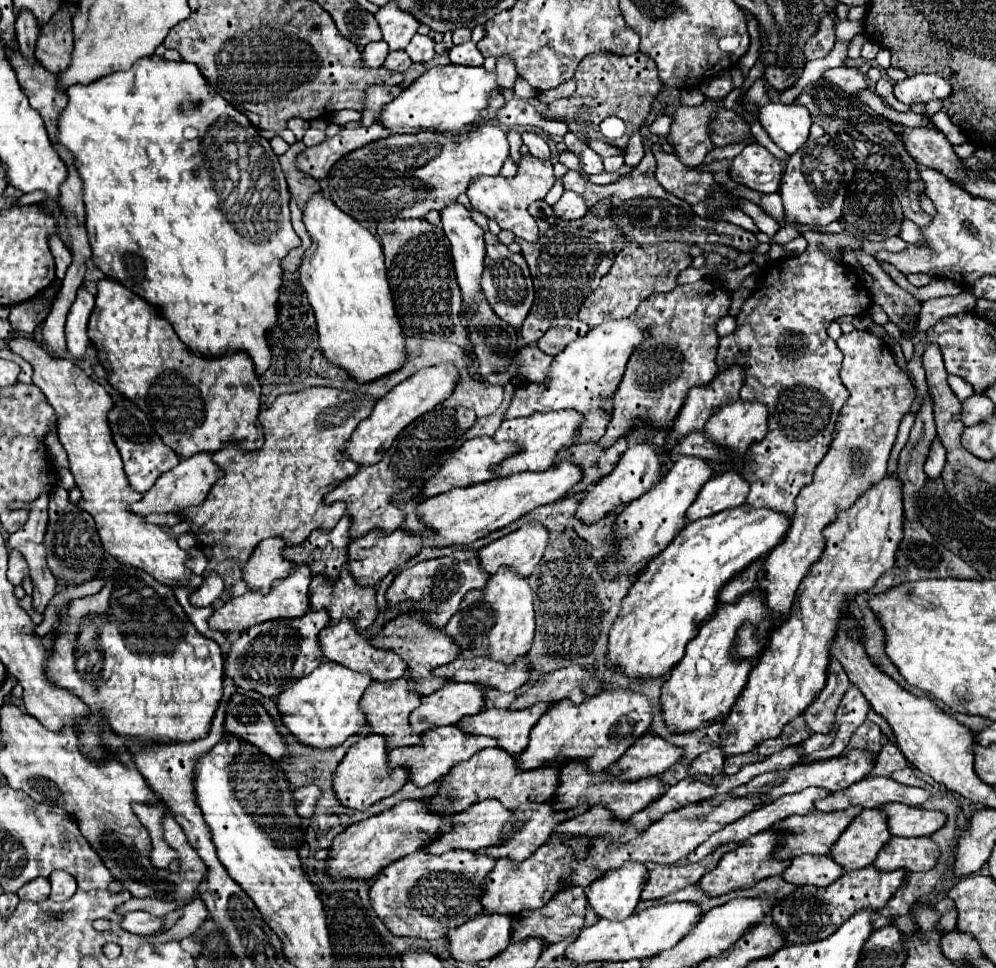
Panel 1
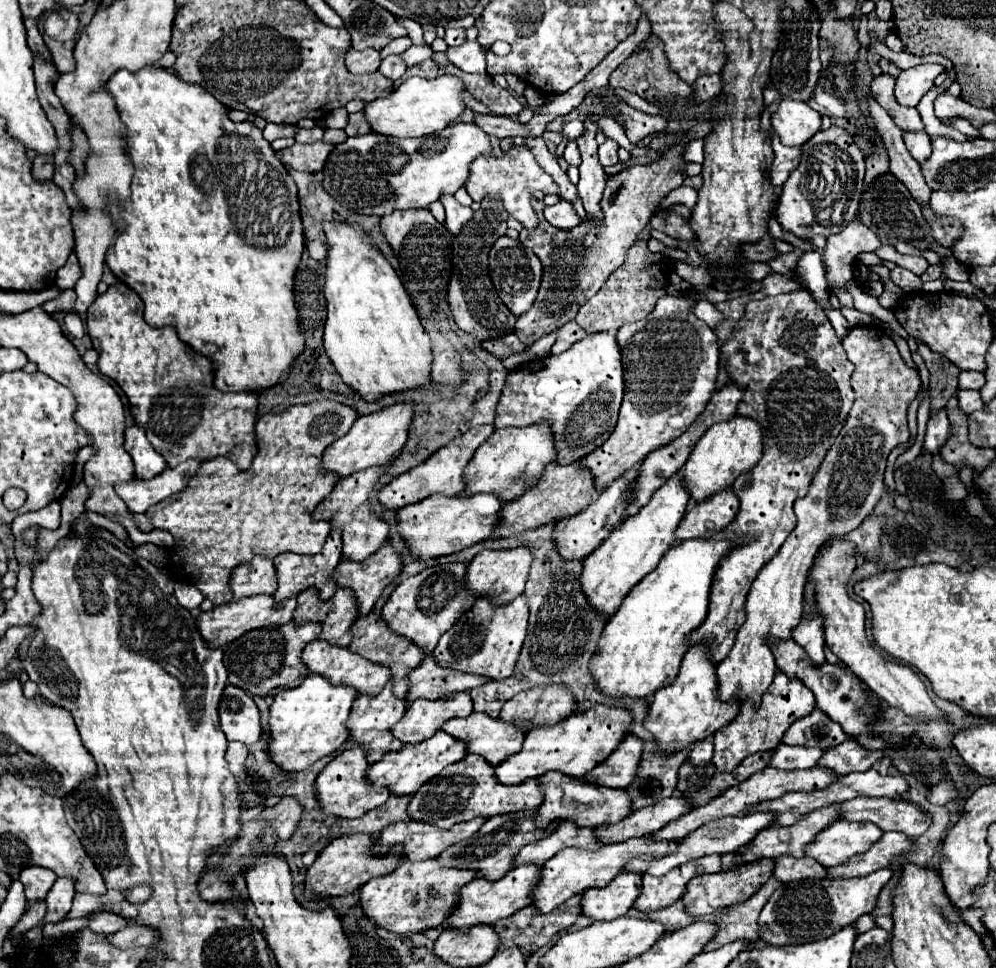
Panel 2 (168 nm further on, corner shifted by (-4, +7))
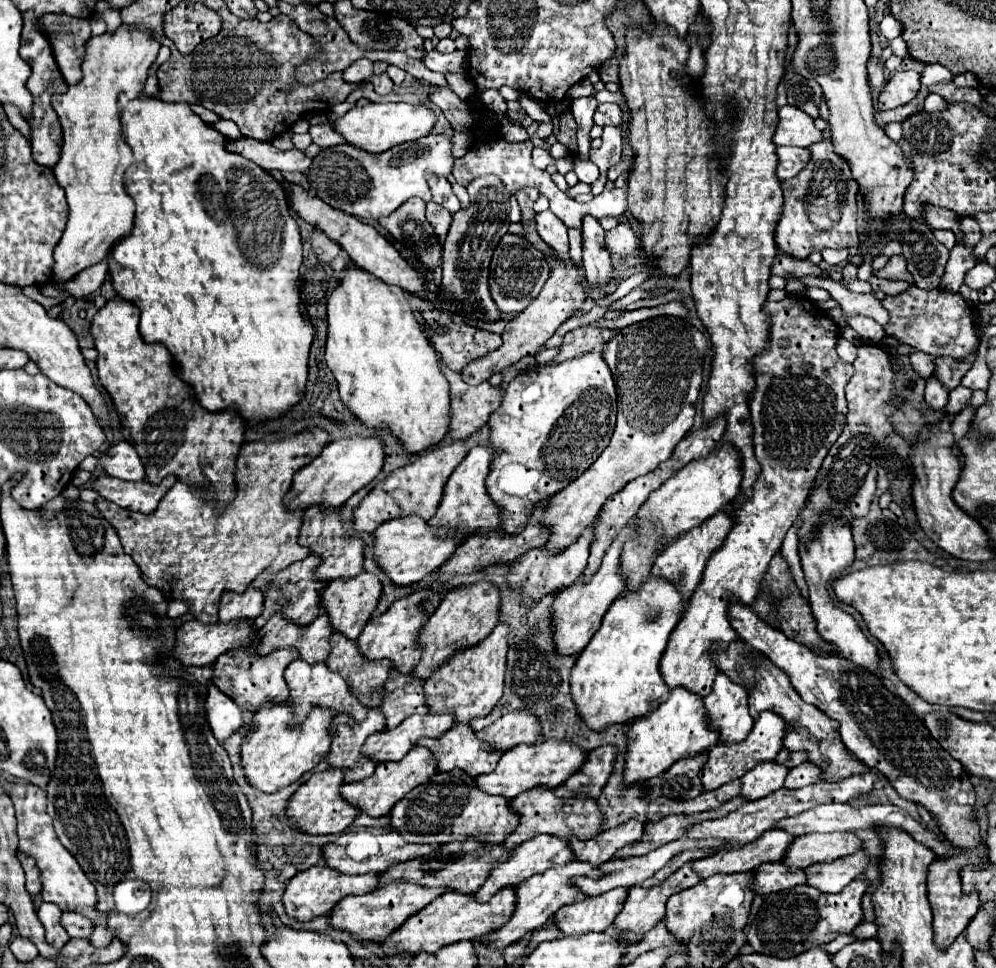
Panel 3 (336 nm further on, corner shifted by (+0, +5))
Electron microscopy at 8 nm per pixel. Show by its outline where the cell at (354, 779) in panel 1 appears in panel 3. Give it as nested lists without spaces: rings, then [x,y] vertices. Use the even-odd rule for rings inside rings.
[[[327,769],[321,773],[315,773],[305,781],[289,799],[287,805],[287,817],[295,829],[309,835],[331,835],[331,833],[343,833],[353,819],[359,815],[359,809],[351,807],[343,797],[339,795],[339,787],[343,785],[343,769]]]

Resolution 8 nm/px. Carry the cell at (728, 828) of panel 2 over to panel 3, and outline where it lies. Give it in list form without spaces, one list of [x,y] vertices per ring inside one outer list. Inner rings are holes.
[[[681,837],[681,839],[677,839],[677,841],[671,841],[671,843],[667,843],[667,845],[659,847],[659,849],[655,849],[655,851],[643,855],[643,857],[611,859],[611,861],[599,865],[599,869],[603,871],[603,877],[599,877],[599,879],[591,879],[591,877],[573,877],[573,879],[571,879],[571,885],[577,887],[577,889],[579,889],[583,895],[587,895],[587,897],[601,895],[601,893],[605,893],[605,891],[609,891],[609,889],[615,889],[615,887],[625,887],[625,889],[629,889],[629,887],[633,887],[635,883],[641,883],[641,881],[649,879],[651,875],[655,875],[663,865],[667,865],[667,861],[669,861],[673,855],[677,855],[677,853],[681,853],[681,851],[689,851],[689,849],[705,849],[705,847],[715,847],[715,849],[717,849],[719,845],[721,845],[721,843],[715,841],[715,839],[693,841],[693,839],[685,839],[685,837]]]

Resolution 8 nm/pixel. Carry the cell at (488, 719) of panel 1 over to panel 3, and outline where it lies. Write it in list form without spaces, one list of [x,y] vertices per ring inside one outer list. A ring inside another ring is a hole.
[[[455,725],[439,739],[423,737],[415,743],[415,747],[427,747],[433,753],[437,773],[461,769],[469,777],[491,773],[503,755],[501,751],[483,745],[469,725]]]

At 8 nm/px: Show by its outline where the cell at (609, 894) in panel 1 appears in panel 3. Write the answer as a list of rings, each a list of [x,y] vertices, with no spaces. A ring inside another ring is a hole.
[[[617,887],[597,897],[587,897],[583,901],[565,905],[553,917],[555,927],[563,935],[583,935],[583,933],[603,933],[623,909],[627,899],[627,889]]]

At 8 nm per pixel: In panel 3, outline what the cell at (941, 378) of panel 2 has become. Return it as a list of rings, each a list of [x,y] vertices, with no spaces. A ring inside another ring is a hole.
[[[977,351],[971,353],[965,359],[953,359],[953,357],[939,357],[935,363],[935,375],[939,375],[939,381],[947,385],[947,389],[955,389],[963,375],[971,369],[971,365],[977,359]]]

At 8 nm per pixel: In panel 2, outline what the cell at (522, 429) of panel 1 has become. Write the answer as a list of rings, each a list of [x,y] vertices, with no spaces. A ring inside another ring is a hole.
[[[549,423],[495,429],[489,441],[473,455],[471,463],[467,465],[465,493],[495,491],[503,495],[503,501],[511,501],[515,499],[515,495],[521,495],[527,487],[531,487],[531,483],[535,483],[535,479],[539,477],[539,471],[543,471],[543,467],[555,459],[557,449]]]

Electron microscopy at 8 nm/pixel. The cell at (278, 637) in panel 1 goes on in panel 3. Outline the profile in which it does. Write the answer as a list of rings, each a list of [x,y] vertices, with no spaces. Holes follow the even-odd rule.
[[[253,645],[247,649],[233,651],[229,655],[221,655],[213,665],[213,685],[227,693],[227,697],[231,697],[245,711],[257,711],[261,707],[285,703],[289,699],[289,687],[285,683],[283,673],[287,665],[299,657],[299,653],[295,653],[295,649],[279,649],[267,657],[255,657],[251,649]]]

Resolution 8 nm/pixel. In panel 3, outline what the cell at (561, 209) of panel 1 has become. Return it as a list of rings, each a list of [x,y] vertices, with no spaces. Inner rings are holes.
[[[543,211],[535,217],[537,223],[537,233],[539,237],[557,253],[567,255],[569,251],[569,237],[567,237],[567,227],[559,217],[555,217],[551,211]]]

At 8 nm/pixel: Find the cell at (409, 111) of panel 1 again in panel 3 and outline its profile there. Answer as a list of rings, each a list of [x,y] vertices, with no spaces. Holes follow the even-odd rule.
[[[369,103],[365,107],[353,107],[343,117],[333,123],[333,129],[343,135],[347,143],[367,153],[383,153],[395,145],[417,141],[423,135],[429,135],[437,117],[431,109],[411,103]]]

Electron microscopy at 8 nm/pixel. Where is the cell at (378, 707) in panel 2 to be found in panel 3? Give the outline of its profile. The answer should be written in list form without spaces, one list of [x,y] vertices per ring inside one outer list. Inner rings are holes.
[[[369,709],[363,723],[349,723],[349,721],[351,721],[349,717],[335,715],[335,719],[331,721],[331,735],[333,735],[331,751],[325,757],[325,761],[331,767],[345,769],[343,783],[363,781],[373,775],[375,763],[361,755],[361,745],[369,735],[385,727],[383,713],[379,713],[377,709]]]

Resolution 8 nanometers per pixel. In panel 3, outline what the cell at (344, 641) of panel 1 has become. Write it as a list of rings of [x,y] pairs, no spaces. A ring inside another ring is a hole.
[[[295,659],[285,673],[285,681],[289,685],[289,699],[287,703],[291,705],[291,713],[295,713],[291,725],[301,725],[305,721],[305,717],[309,715],[309,711],[313,707],[325,707],[333,713],[343,713],[355,721],[363,721],[363,717],[367,717],[367,707],[363,707],[353,695],[351,689],[347,685],[347,681],[343,681],[343,677],[339,677],[337,673],[331,673],[331,669],[327,669],[325,663],[319,665],[307,665],[305,661]]]

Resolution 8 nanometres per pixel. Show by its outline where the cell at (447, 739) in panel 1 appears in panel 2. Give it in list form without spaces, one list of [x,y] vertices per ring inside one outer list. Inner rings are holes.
[[[437,731],[437,735],[433,735],[431,739],[425,739],[415,745],[405,745],[401,751],[391,751],[383,755],[381,761],[371,765],[371,771],[367,771],[367,775],[371,775],[371,779],[375,779],[379,787],[391,787],[391,793],[395,795],[413,795],[415,791],[419,791],[421,785],[439,775],[447,765],[461,761],[465,755],[467,743],[451,737],[445,731]]]

